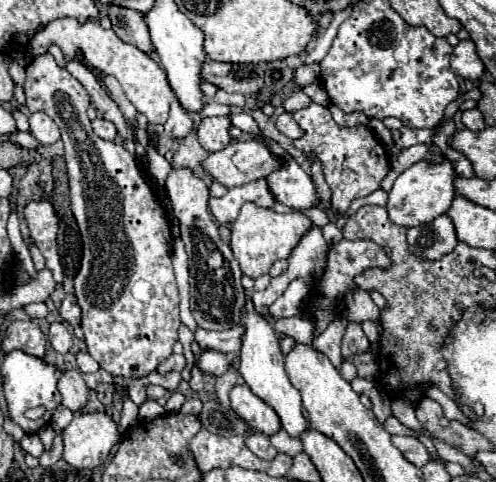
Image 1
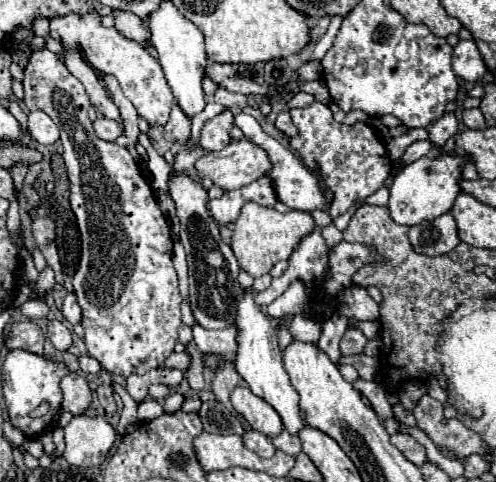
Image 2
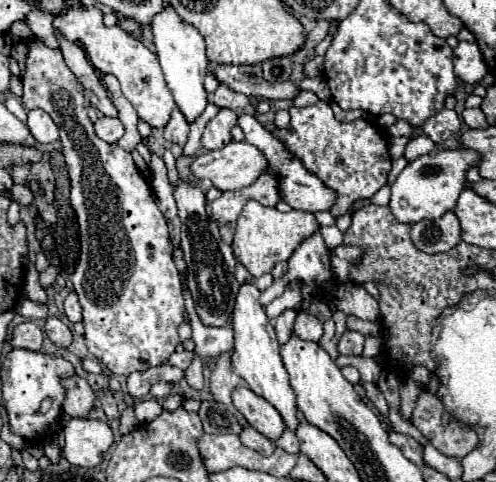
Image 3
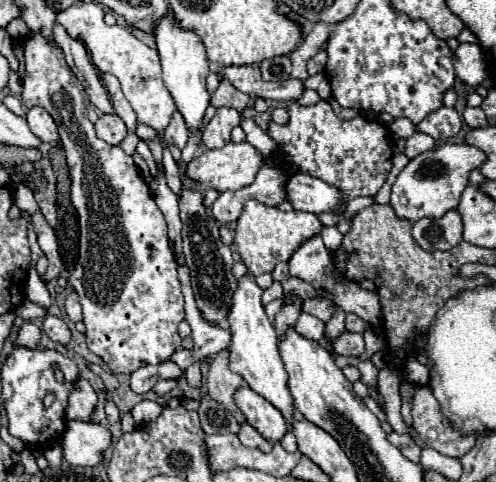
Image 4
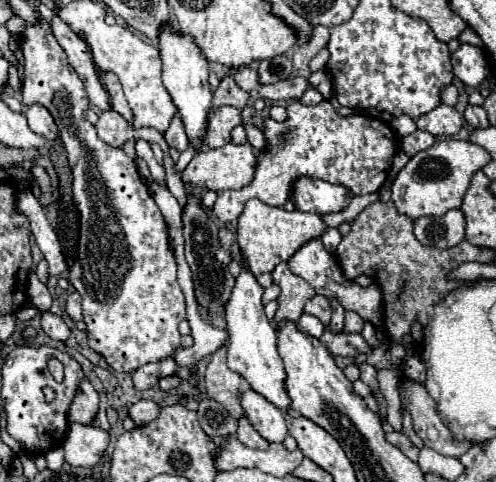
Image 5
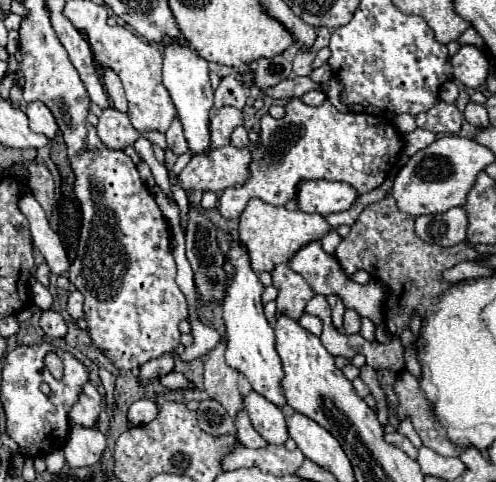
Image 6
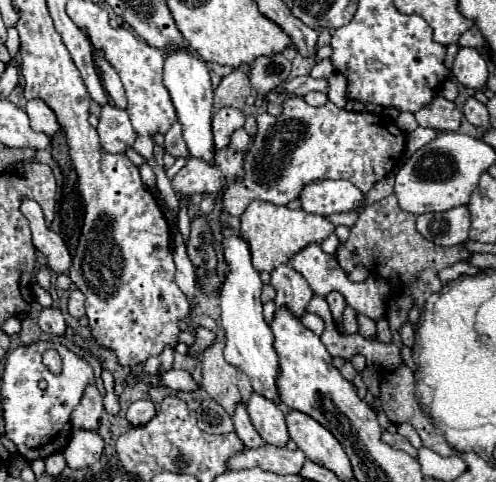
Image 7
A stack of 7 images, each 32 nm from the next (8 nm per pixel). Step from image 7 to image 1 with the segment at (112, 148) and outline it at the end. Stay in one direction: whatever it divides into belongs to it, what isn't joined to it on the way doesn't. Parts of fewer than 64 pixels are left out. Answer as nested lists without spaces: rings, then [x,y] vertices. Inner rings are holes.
[[[96,118],[92,122],[92,128],[94,128],[94,134],[100,136],[102,140],[114,140],[118,136],[116,126],[110,120],[104,120],[104,118]]]

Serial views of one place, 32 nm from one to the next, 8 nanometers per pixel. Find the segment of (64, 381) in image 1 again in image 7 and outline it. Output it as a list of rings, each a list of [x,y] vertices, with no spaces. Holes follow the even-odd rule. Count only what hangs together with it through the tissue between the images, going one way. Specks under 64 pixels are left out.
[[[88,386],[80,404],[72,412],[72,426],[84,428],[84,430],[98,430],[100,418],[104,414],[102,396],[96,386]]]

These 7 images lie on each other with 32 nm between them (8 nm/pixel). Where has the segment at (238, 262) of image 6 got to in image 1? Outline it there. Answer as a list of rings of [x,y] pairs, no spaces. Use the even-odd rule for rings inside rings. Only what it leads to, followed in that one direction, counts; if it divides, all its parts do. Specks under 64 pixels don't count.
[[[246,300],[244,308],[240,312],[240,320],[242,320],[242,326],[244,326],[244,336],[242,336],[240,356],[238,356],[238,372],[256,396],[262,398],[268,406],[272,406],[276,410],[276,414],[280,416],[282,428],[290,436],[298,438],[304,430],[308,430],[308,422],[302,416],[300,392],[290,384],[288,374],[284,370],[284,354],[280,352],[278,334],[270,326],[270,322],[260,312],[256,312],[252,300]]]

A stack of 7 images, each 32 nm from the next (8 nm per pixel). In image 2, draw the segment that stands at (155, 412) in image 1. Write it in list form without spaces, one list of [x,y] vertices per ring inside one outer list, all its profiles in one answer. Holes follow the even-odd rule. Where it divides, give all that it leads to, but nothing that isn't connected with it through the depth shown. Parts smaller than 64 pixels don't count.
[[[144,400],[138,404],[138,420],[142,422],[148,422],[148,420],[154,420],[156,416],[160,416],[164,410],[160,406],[160,402],[156,400]]]

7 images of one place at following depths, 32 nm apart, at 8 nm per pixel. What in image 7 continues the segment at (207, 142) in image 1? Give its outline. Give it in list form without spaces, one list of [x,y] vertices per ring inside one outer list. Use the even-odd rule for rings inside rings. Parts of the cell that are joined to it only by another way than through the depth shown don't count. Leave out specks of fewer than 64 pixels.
[[[220,108],[214,112],[212,132],[214,132],[214,148],[222,150],[230,144],[230,136],[234,130],[244,126],[244,114],[236,108]]]

